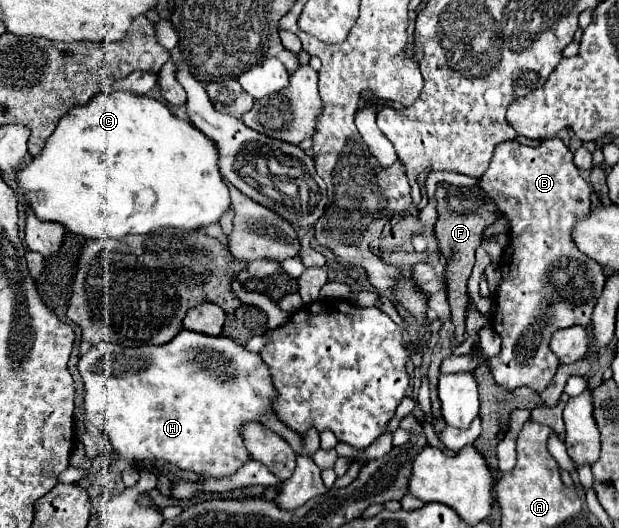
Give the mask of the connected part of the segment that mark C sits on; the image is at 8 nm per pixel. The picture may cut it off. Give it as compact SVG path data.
M99 91L89 103L71 107L71 111L67 115L63 115L63 119L59 119L57 129L47 139L43 151L17 171L17 183L19 183L21 191L25 193L25 203L33 209L33 213L37 215L39 221L63 223L67 231L81 235L85 239L123 239L127 235L149 233L151 229L157 229L157 227L189 231L189 229L201 229L213 221L219 221L221 215L231 207L231 203L229 203L229 189L223 183L217 163L219 163L219 157L215 151L215 143L211 143L211 139L207 139L207 135L203 135L197 127L175 117L161 101L151 99L147 95L137 95L131 91L111 91L111 93Z

